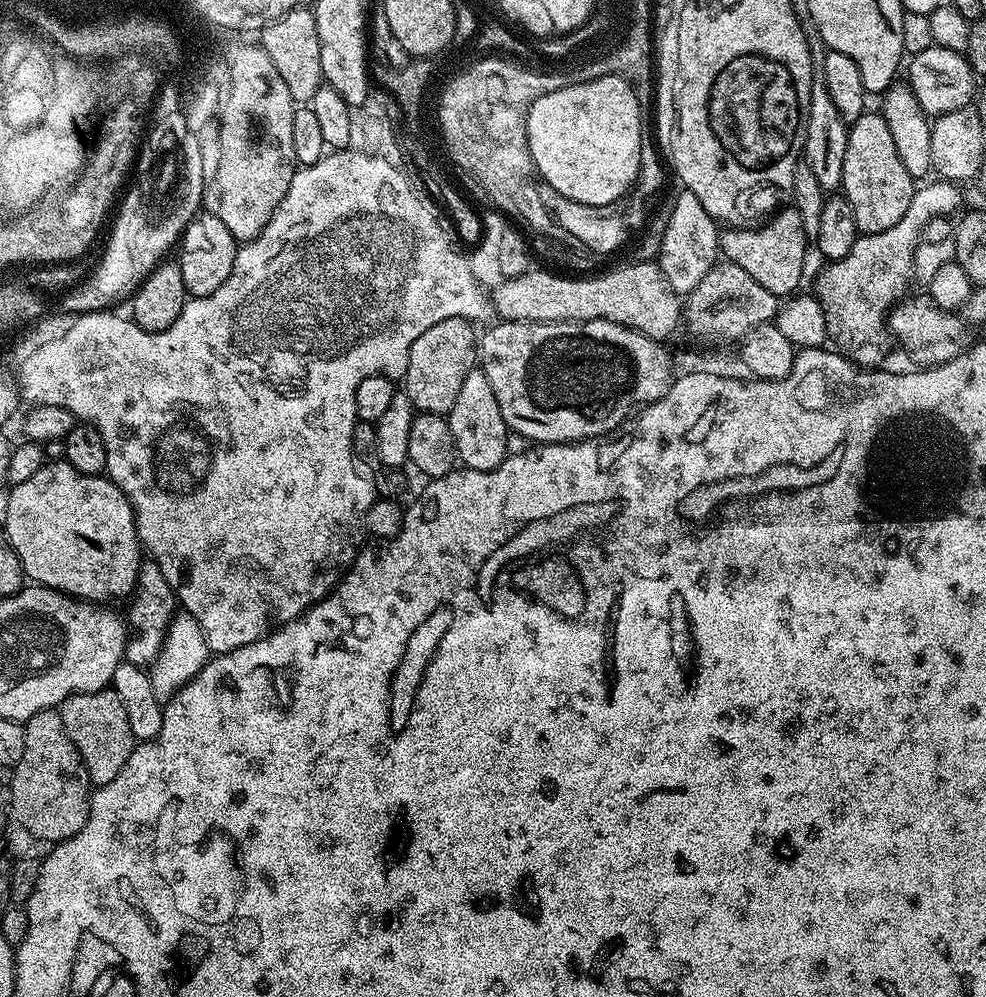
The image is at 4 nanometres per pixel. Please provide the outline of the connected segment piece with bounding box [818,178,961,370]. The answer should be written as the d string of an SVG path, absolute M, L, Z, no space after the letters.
M943 178L933 179L933 184L925 188L917 187L912 193L910 207L902 214L899 222L894 222L890 230L857 235L850 254L840 260L833 260L820 276L818 299L824 307L828 327L852 344L851 363L872 370L888 356L888 343L894 336L890 331L890 313L894 305L905 299L907 290L914 284L916 270L916 247L924 227L940 216L951 217L951 212L959 213L960 192L955 183Z

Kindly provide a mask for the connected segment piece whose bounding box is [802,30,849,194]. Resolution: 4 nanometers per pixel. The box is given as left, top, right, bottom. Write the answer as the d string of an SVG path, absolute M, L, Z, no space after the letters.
M814 30L808 32L808 45L812 59L812 85L810 86L810 114L806 122L806 138L802 153L803 163L810 166L814 178L818 178L818 186L824 188L825 193L832 194L843 185L844 159L846 158L846 142L848 141L849 125L838 114L838 106L830 96L826 84L826 54L822 38Z

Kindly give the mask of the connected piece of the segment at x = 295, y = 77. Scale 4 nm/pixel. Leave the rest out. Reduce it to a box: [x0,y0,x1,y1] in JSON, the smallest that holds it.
[259,6,324,106]

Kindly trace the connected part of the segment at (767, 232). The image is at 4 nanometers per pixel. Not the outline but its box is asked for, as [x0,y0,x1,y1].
[720,207,810,298]

